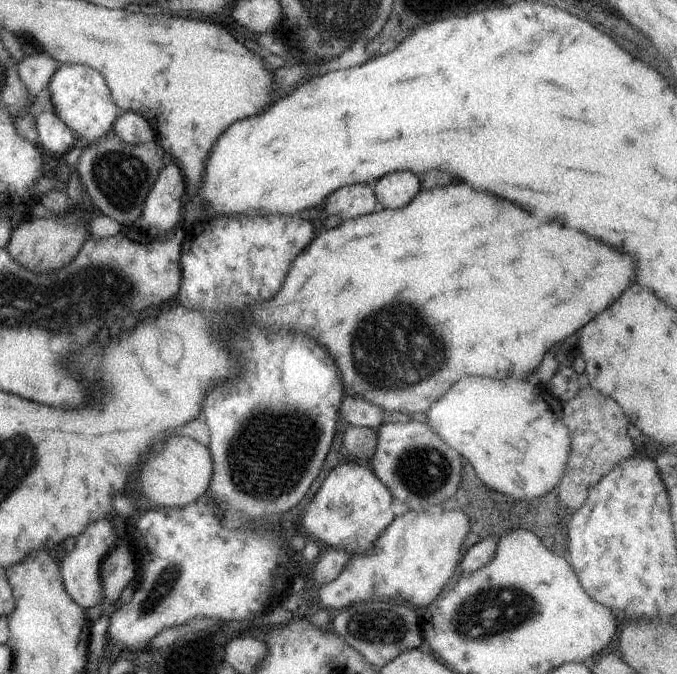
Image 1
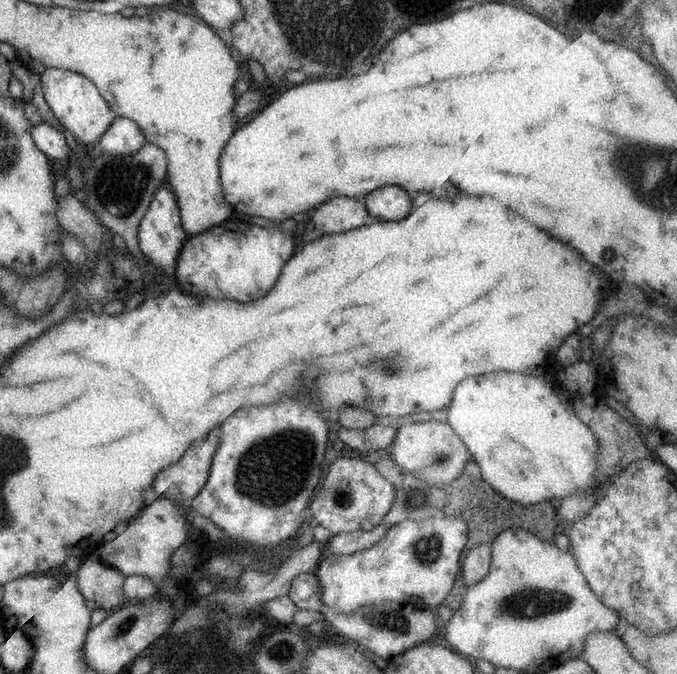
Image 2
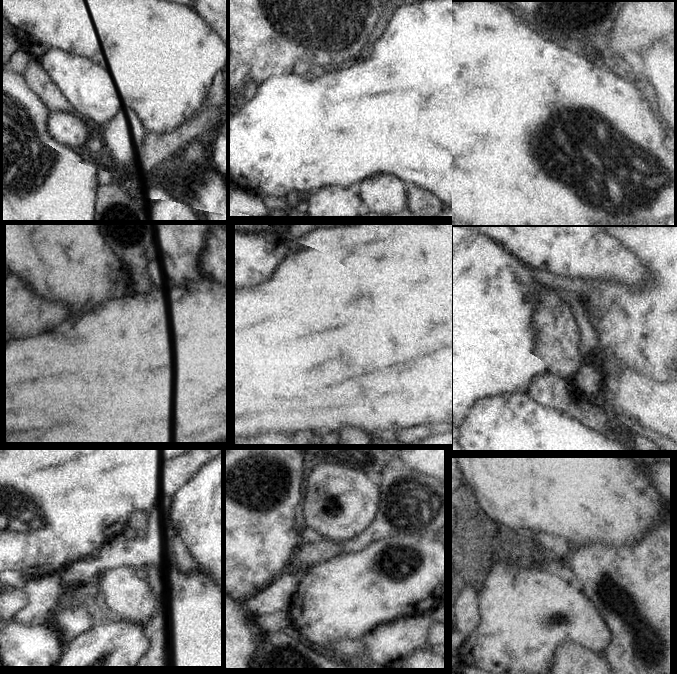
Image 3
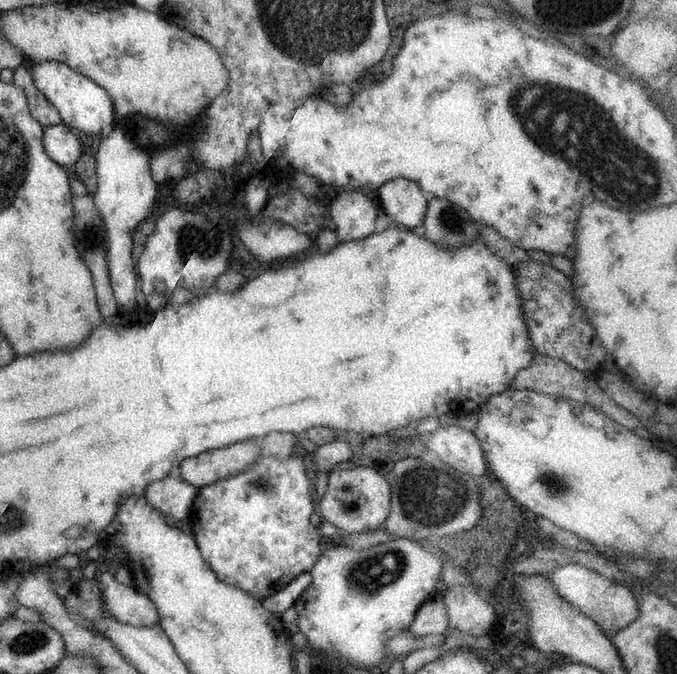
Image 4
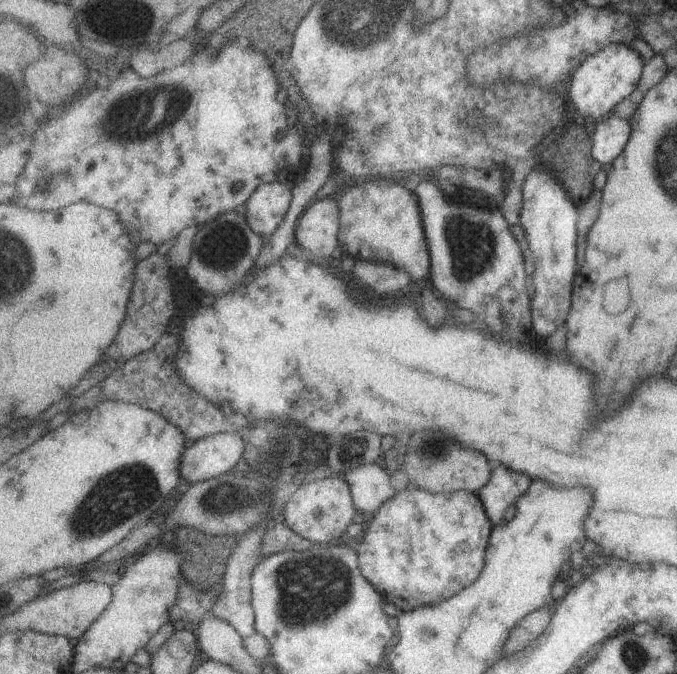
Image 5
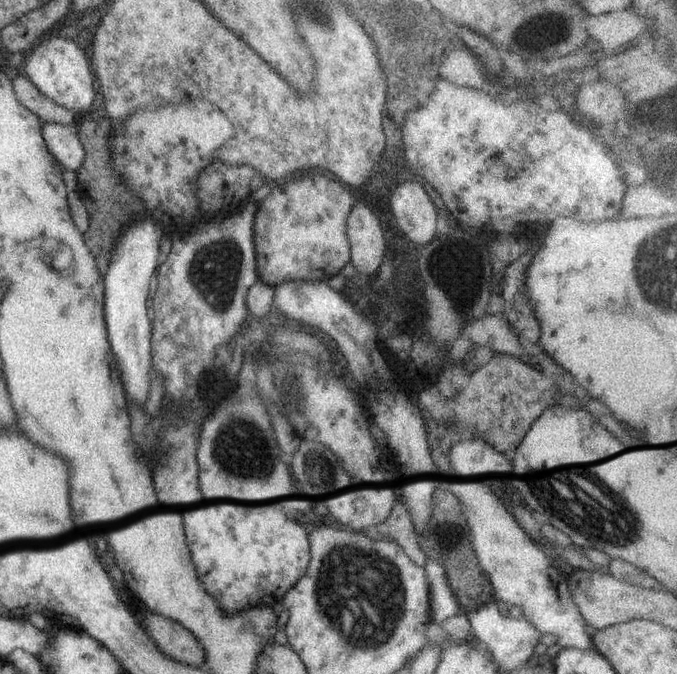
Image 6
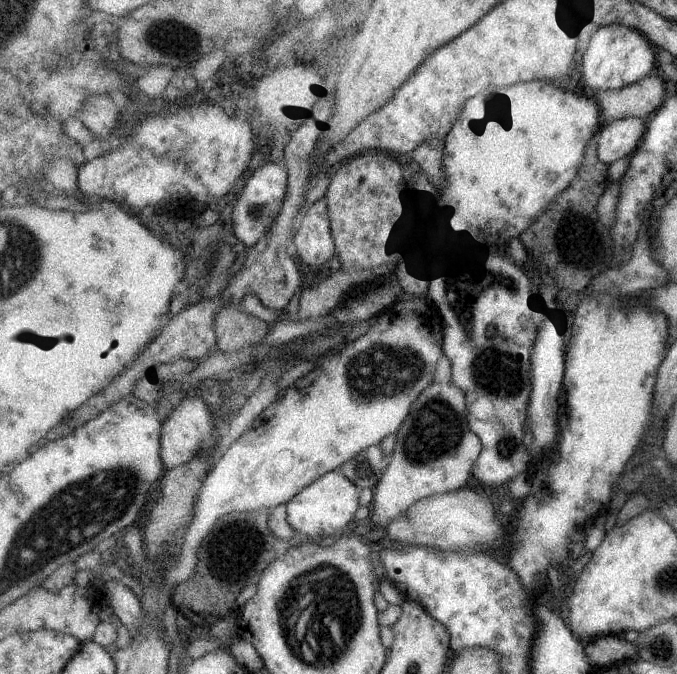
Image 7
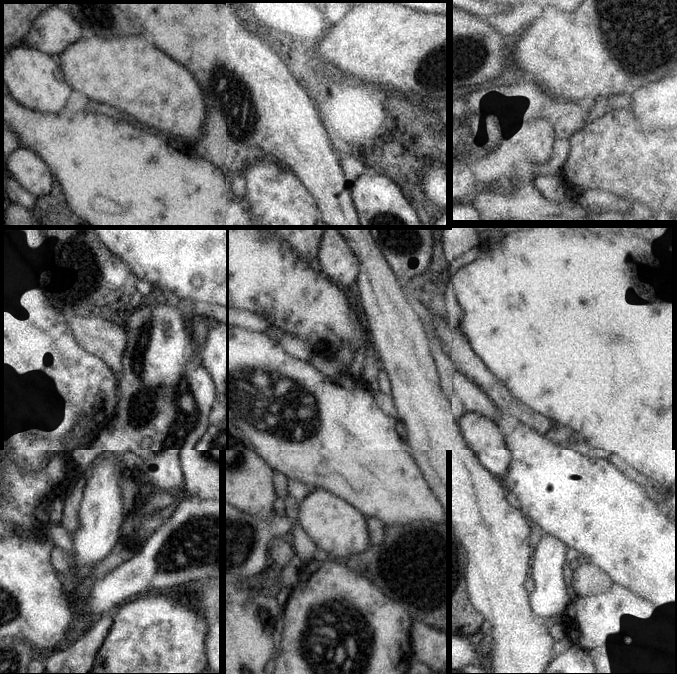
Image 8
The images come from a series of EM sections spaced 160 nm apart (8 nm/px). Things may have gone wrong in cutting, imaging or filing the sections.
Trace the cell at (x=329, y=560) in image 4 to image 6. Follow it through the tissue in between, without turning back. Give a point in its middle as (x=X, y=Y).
(x=349, y=579)

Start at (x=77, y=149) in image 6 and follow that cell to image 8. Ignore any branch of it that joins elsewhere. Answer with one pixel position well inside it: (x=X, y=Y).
(x=26, y=167)

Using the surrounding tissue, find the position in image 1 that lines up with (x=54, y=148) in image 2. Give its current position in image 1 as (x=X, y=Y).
(x=60, y=141)

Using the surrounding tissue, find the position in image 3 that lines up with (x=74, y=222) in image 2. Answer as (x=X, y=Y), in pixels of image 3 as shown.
(x=102, y=211)

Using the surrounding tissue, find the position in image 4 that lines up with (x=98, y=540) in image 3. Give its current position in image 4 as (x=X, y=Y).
(x=87, y=540)

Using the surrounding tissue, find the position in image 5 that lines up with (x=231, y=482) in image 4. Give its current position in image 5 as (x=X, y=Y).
(x=450, y=489)

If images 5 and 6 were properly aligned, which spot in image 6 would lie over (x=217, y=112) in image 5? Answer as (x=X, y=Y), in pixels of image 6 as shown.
(x=460, y=117)

